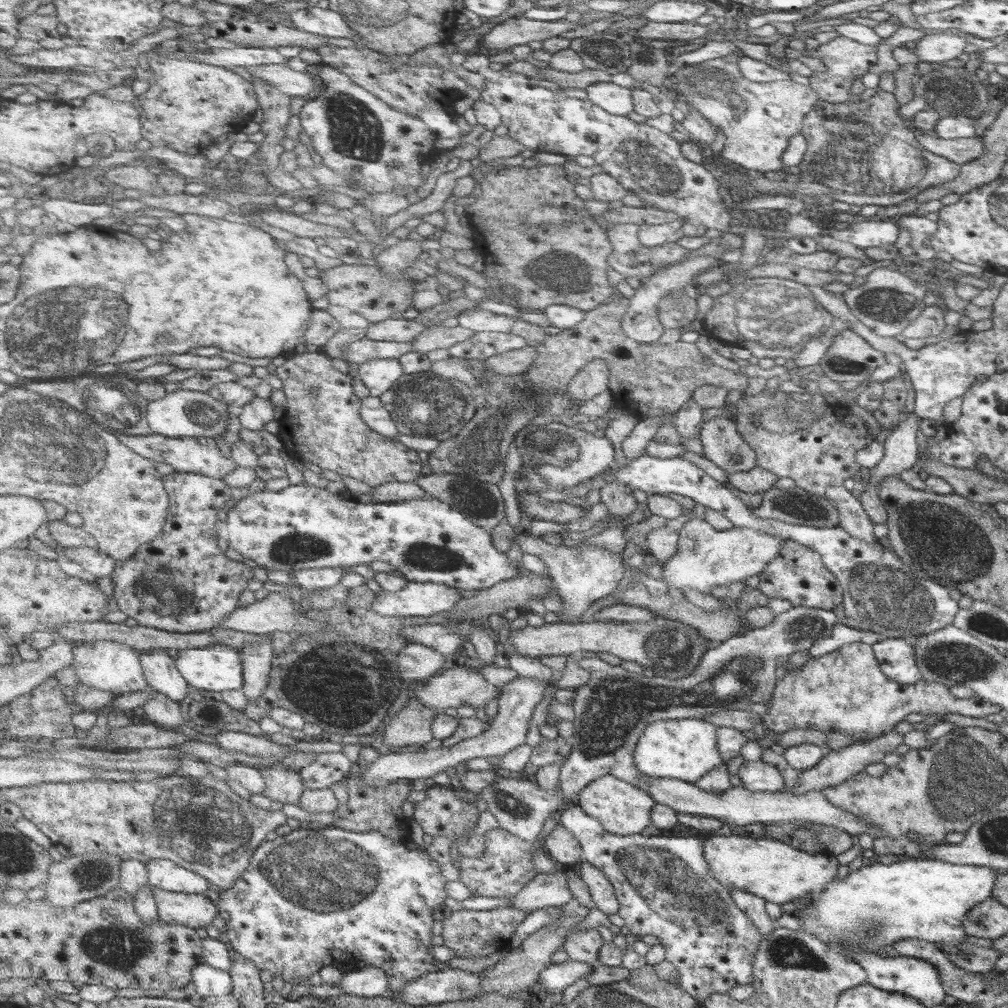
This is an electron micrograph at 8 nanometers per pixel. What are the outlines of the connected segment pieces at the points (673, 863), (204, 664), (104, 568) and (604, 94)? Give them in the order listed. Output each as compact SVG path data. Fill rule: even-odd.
M579 804L567 806L563 811L562 821L563 825L566 825L568 830L571 830L581 840L585 850L585 860L590 861L594 866L604 870L614 883L618 898L622 903L620 915L623 917L625 924L630 928L631 932L640 937L650 936L650 934L657 936L665 946L667 960L673 962L678 967L680 973L678 986L680 986L682 990L693 995L698 1002L702 1003L705 998L708 998L711 994L718 992L720 994L727 994L728 990L734 988L734 986L750 984L754 981L753 961L754 957L757 956L758 949L761 948L760 944L764 937L761 935L758 926L749 918L749 915L737 905L729 888L725 887L721 882L718 882L717 878L714 878L713 872L710 870L710 865L705 859L704 841L702 839L692 836L692 834L686 837L664 836L659 834L644 836L644 834L641 833L633 835L614 834L613 831L609 831L605 827L600 819L588 815Z
M214 644L202 648L192 648L178 653L178 669L188 680L195 691L206 693L226 692L227 690L242 690L244 688L244 674L246 674L245 660L241 651L224 644Z
M88 546L68 548L63 553L72 561L79 563L87 572L104 578L104 576L113 576L117 567L117 561L109 554L106 554L100 548L90 548Z
M598 82L587 89L589 98L611 113L630 116L635 111L635 89L610 82Z

